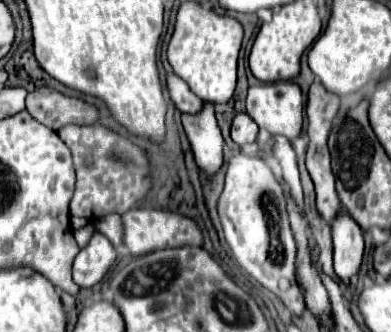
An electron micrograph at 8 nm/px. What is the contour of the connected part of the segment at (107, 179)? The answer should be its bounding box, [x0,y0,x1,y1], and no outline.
[58,124,150,218]

